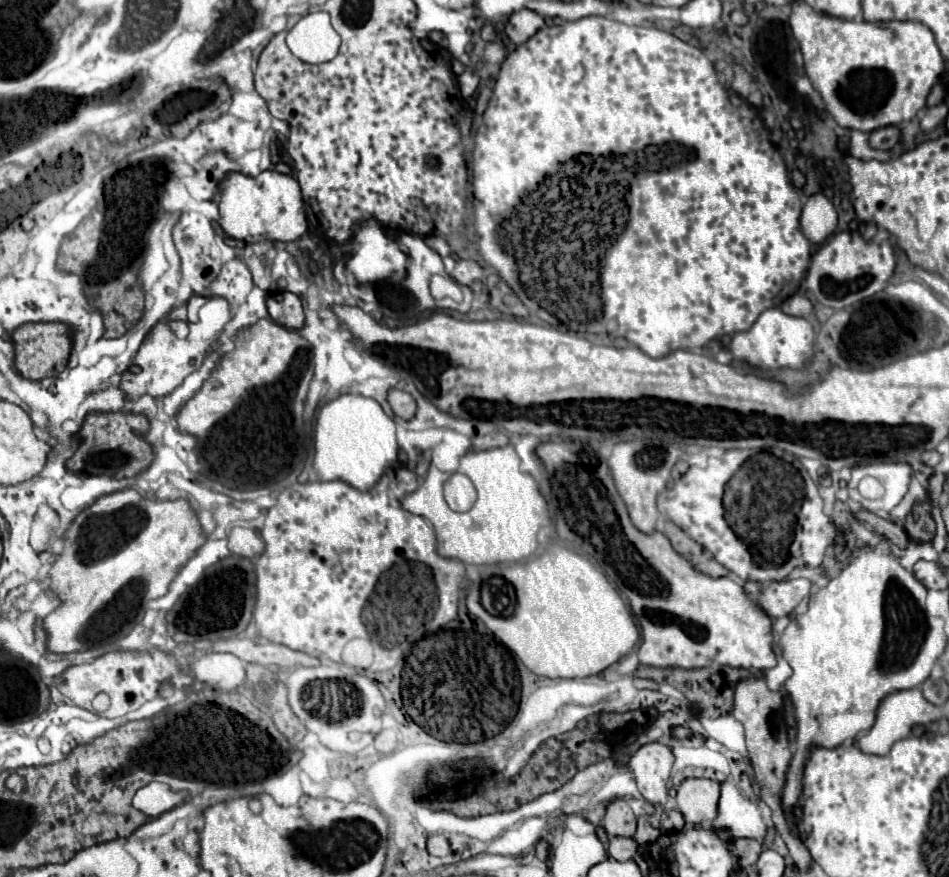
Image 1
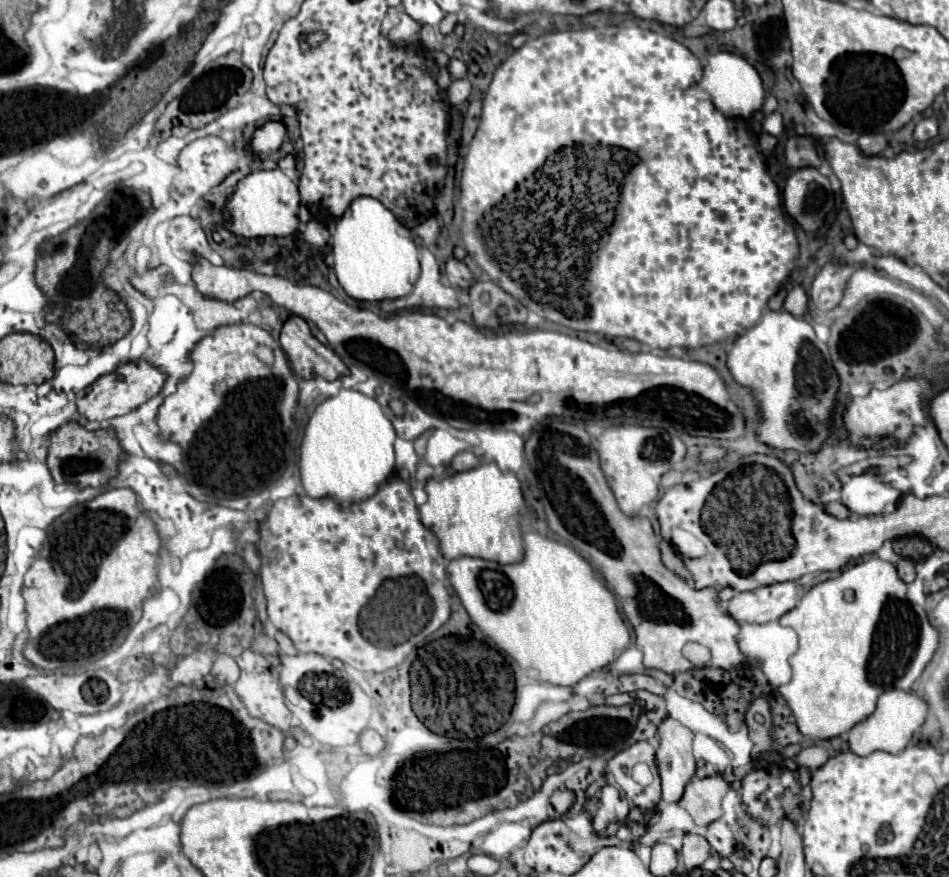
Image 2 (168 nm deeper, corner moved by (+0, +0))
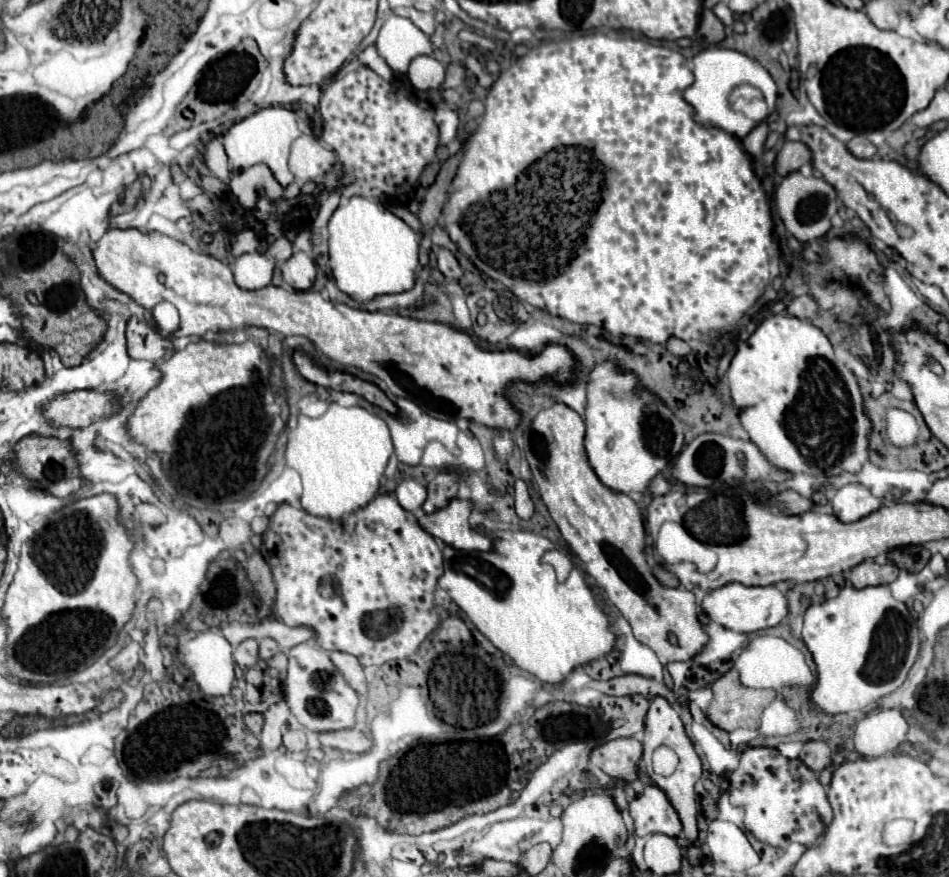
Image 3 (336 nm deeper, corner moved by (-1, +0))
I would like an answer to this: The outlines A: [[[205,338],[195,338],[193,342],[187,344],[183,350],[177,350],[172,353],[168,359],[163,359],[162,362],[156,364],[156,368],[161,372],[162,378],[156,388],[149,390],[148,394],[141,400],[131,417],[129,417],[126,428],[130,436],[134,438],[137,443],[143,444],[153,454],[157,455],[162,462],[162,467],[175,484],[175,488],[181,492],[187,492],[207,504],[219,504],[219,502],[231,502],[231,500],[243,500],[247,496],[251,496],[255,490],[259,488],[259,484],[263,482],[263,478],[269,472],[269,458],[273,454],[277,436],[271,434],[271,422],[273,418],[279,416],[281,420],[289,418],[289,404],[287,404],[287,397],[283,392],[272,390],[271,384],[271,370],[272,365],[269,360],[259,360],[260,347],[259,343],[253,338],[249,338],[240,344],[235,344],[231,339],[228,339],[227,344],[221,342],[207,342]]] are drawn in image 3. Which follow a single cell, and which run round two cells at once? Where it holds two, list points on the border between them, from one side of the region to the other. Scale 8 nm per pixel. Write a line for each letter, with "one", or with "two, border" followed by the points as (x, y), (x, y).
A: one

